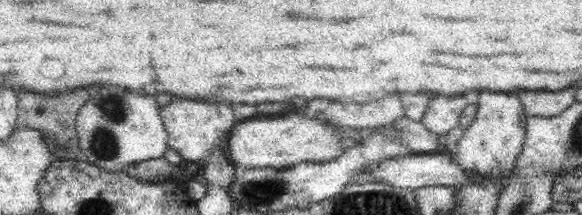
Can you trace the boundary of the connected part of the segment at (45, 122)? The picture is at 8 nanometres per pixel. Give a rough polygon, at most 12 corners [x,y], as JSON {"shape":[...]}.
{"shape":[[18,94],[17,127],[53,160],[82,160],[75,121],[90,98]]}

